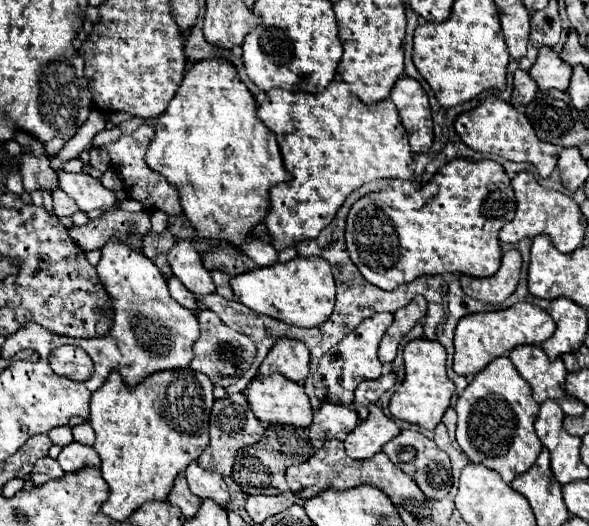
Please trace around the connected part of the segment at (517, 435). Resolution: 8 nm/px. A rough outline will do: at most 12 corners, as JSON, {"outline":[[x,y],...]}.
{"outline":[[510,358],[458,396],[456,440],[504,482],[542,450],[540,404]]}

